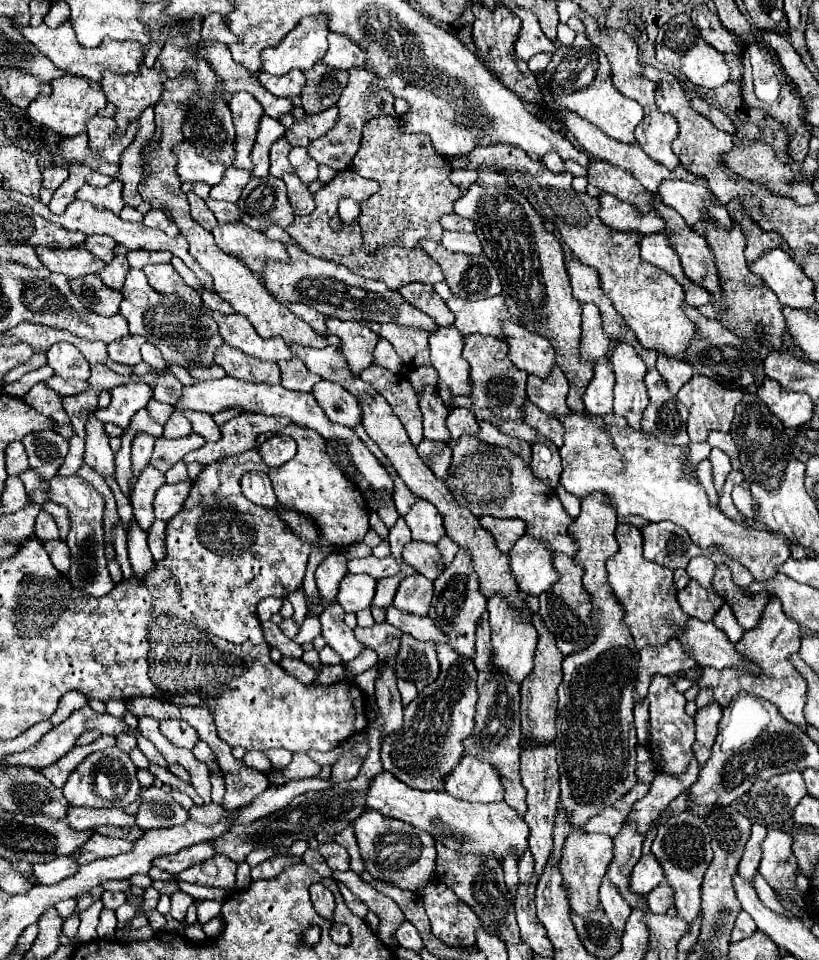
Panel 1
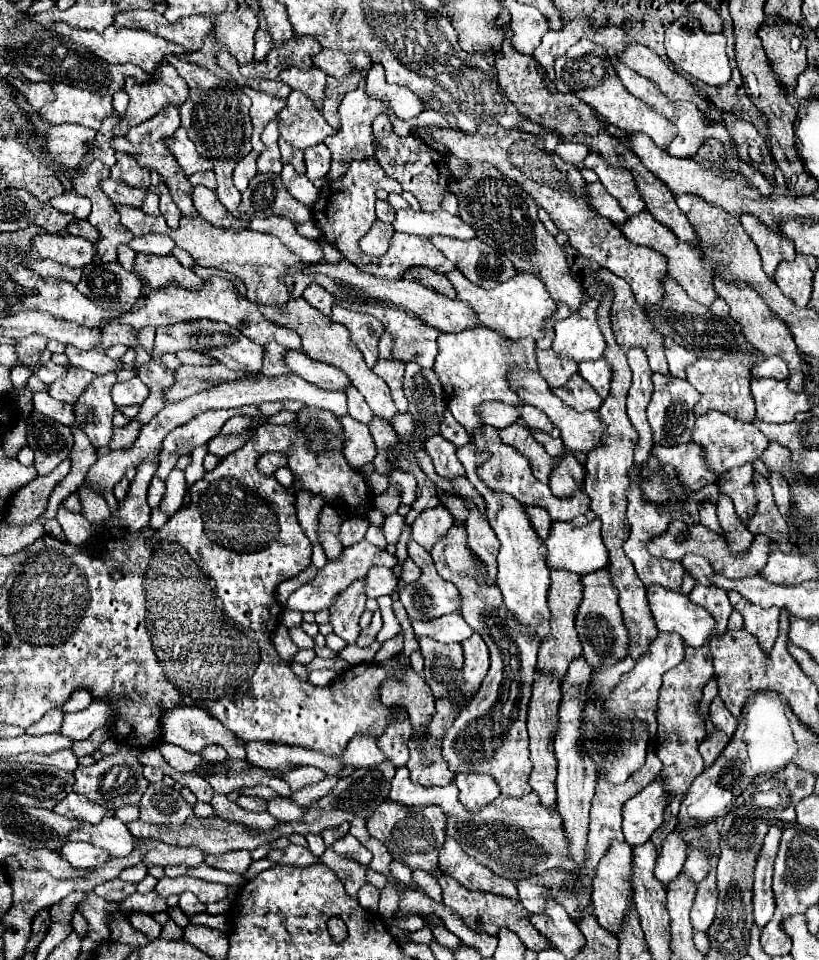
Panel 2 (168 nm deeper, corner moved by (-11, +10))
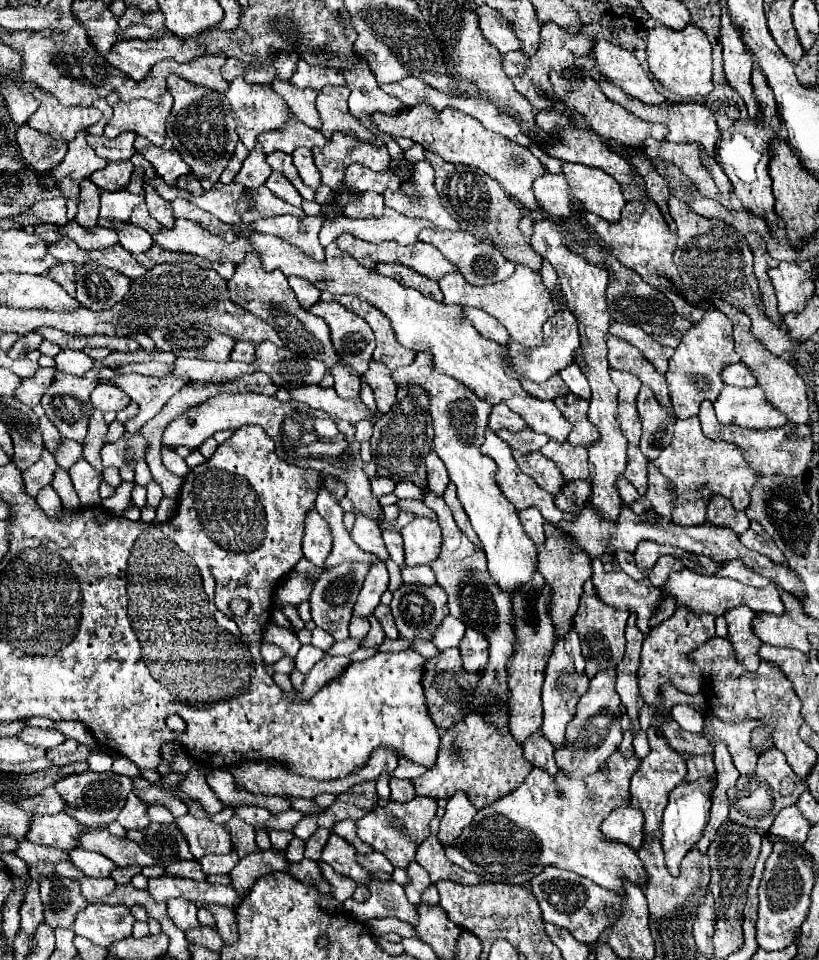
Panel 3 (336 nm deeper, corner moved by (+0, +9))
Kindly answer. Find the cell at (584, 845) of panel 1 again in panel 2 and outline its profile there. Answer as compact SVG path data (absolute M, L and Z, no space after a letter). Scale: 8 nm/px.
M613 841L605 857L601 859L597 867L597 875L593 879L593 909L595 909L595 919L597 923L607 929L613 935L619 935L619 929L623 925L623 917L627 917L627 905L633 905L631 901L631 857L633 849L627 843Z

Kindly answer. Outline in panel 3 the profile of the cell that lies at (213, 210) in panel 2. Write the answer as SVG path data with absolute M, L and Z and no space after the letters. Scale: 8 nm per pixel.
M176 198L172 202L172 210L174 210L174 218L194 218L196 222L202 222L202 218L198 218L198 214L200 214L198 208L184 198Z

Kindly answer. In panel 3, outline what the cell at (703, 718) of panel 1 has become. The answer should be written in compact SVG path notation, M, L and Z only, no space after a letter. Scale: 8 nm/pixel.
M694 754L688 756L688 776L686 780L692 782L696 778L714 774L714 762L712 762L712 754Z

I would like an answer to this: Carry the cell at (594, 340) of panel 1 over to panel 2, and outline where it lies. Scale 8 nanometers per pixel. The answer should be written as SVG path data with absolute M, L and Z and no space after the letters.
M591 299L581 305L567 319L559 321L555 327L553 351L559 359L571 361L595 361L605 351L605 339L597 327L597 299Z

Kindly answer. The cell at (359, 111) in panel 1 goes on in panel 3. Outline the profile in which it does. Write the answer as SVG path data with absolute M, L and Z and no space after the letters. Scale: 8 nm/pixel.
M334 132L324 148L314 148L314 162L322 174L322 184L330 186L334 192L342 192L346 166L358 162L380 172L389 169L390 155L384 146L374 146L360 138Z

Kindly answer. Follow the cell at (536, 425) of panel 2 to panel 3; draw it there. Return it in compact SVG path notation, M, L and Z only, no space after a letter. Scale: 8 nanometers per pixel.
M522 428L518 432L514 430L498 430L496 432L506 444L510 444L514 450L520 450L522 454L530 454L532 450L540 450L546 442L548 436L546 434L536 434L532 428Z

